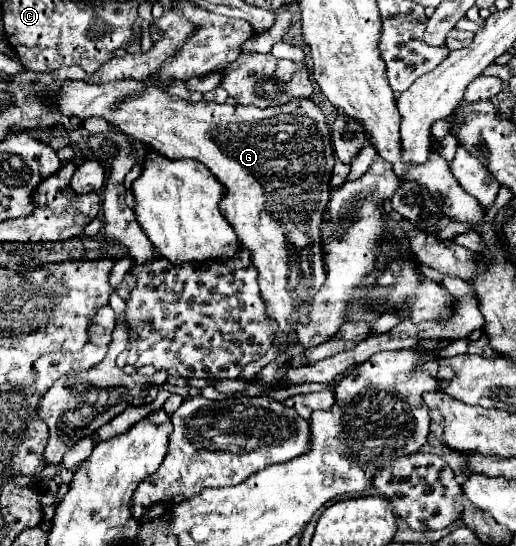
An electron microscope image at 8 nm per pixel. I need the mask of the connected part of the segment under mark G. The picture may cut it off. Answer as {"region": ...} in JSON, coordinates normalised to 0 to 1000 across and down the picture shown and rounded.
{"region":[[[124,147],[109,172],[97,176],[97,190],[109,205],[132,216],[143,212],[159,223],[174,212],[202,216],[260,260],[283,264],[318,289],[372,289],[403,304],[438,344],[438,359],[426,377],[430,392],[453,418],[465,451],[484,458],[488,487],[500,495],[504,542],[516,557],[516,579],[539,590],[539,608],[558,612],[574,608],[574,593],[601,590],[601,553],[632,513],[620,407],[624,388],[640,370],[640,322],[651,293],[632,216],[605,183],[566,183],[547,194],[504,201],[492,194],[446,194],[399,183],[360,187],[295,154],[283,154],[279,147],[225,147],[190,158]]]}

